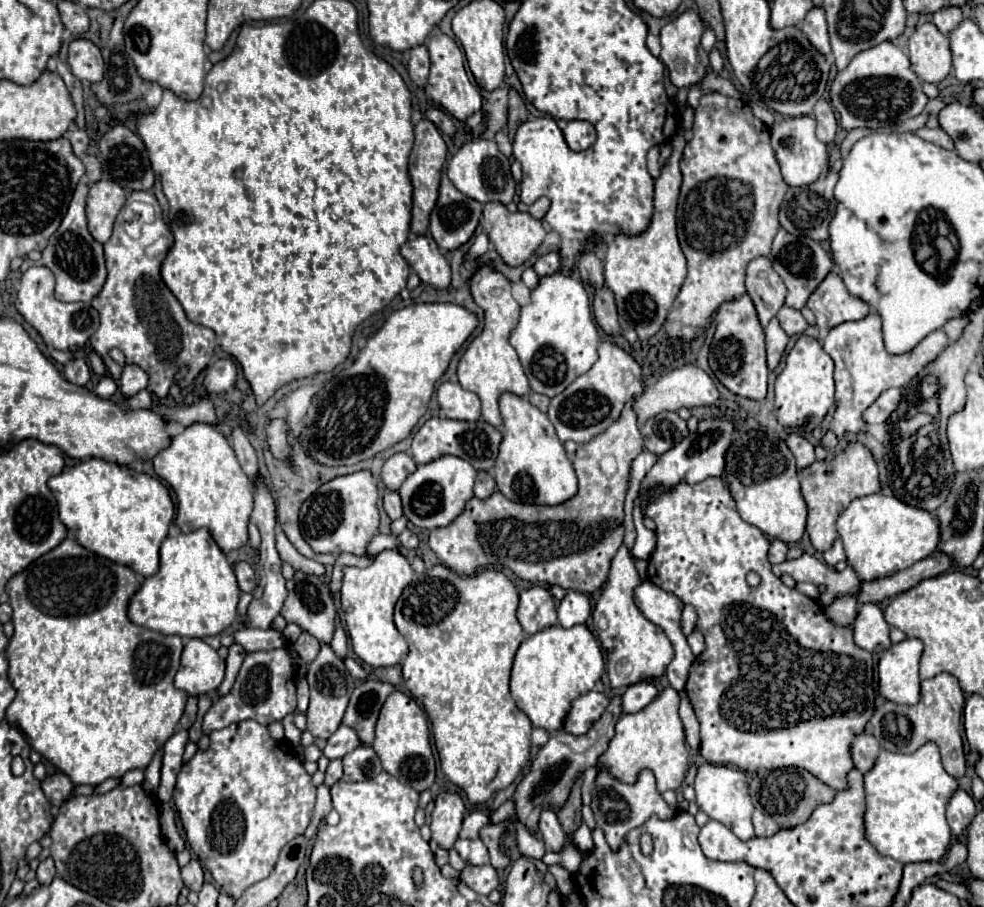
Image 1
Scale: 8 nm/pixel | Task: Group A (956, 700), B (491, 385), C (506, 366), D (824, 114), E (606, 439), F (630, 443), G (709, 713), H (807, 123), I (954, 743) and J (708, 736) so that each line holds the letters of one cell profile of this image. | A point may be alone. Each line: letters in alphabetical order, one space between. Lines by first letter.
A I
B C
D
E F
G J
H

